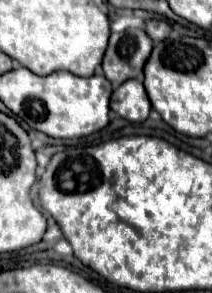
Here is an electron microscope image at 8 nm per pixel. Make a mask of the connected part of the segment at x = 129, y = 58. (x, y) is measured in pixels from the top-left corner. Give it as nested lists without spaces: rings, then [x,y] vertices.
[[[128,28],[126,32],[112,34],[102,60],[104,76],[114,88],[130,78],[140,78],[152,48],[154,42],[144,32],[144,28]]]

